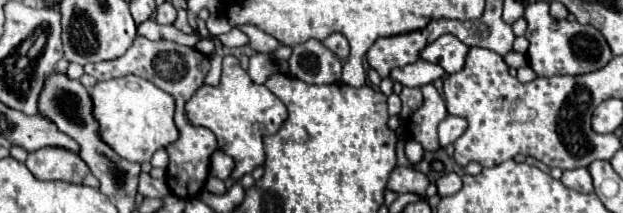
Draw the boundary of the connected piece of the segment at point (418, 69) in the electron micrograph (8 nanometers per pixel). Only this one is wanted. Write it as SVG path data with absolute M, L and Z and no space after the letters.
M417 60L413 64L407 64L403 68L395 68L391 72L391 78L397 80L399 84L403 86L425 86L425 84L431 84L439 78L445 76L445 70L437 64L431 64L431 62L425 62L425 60Z

